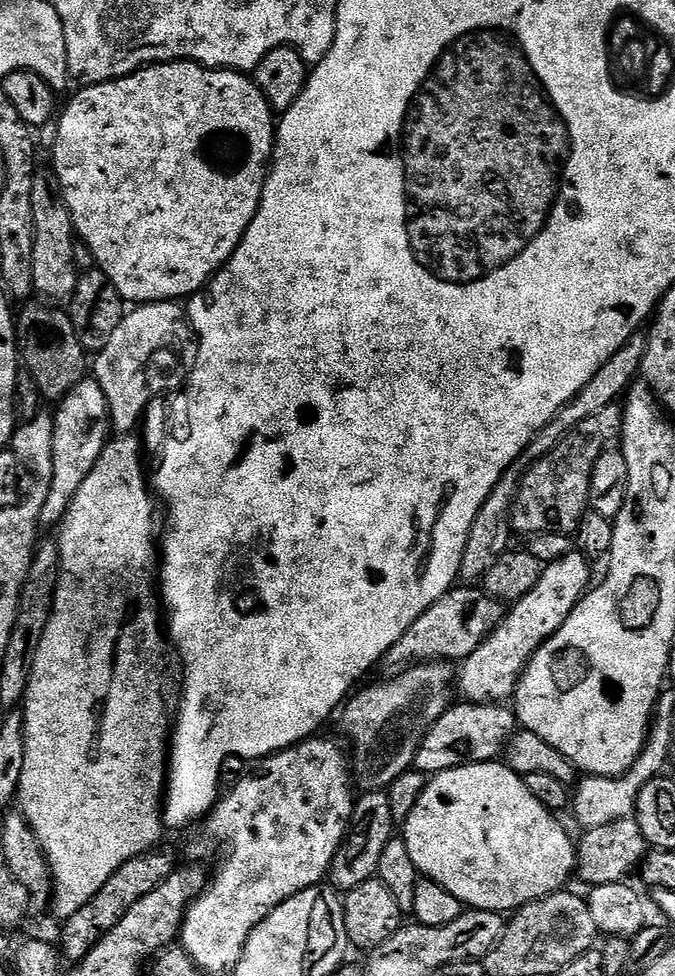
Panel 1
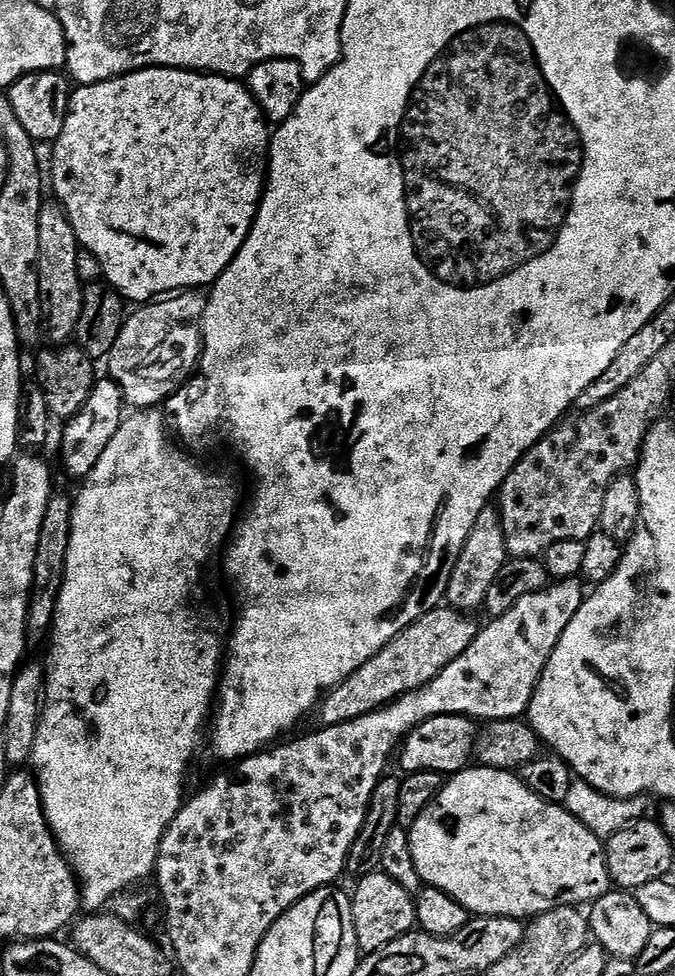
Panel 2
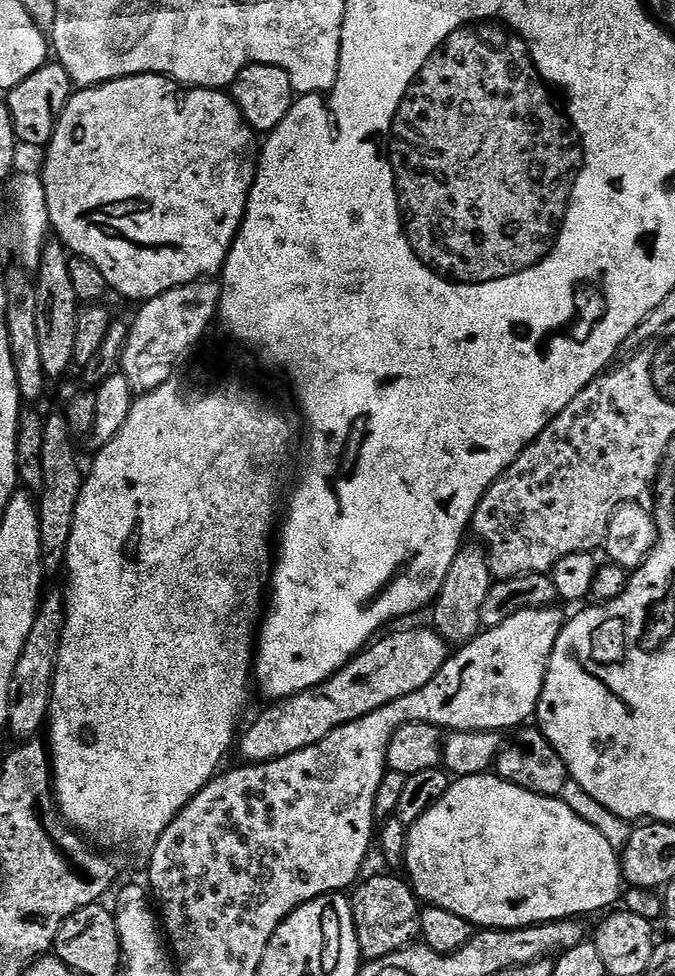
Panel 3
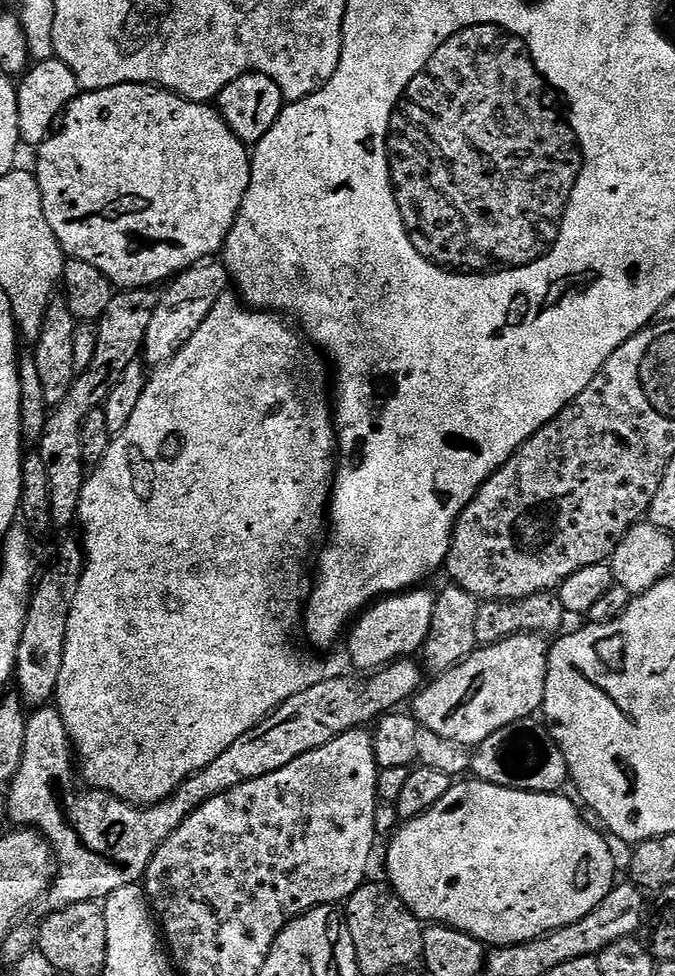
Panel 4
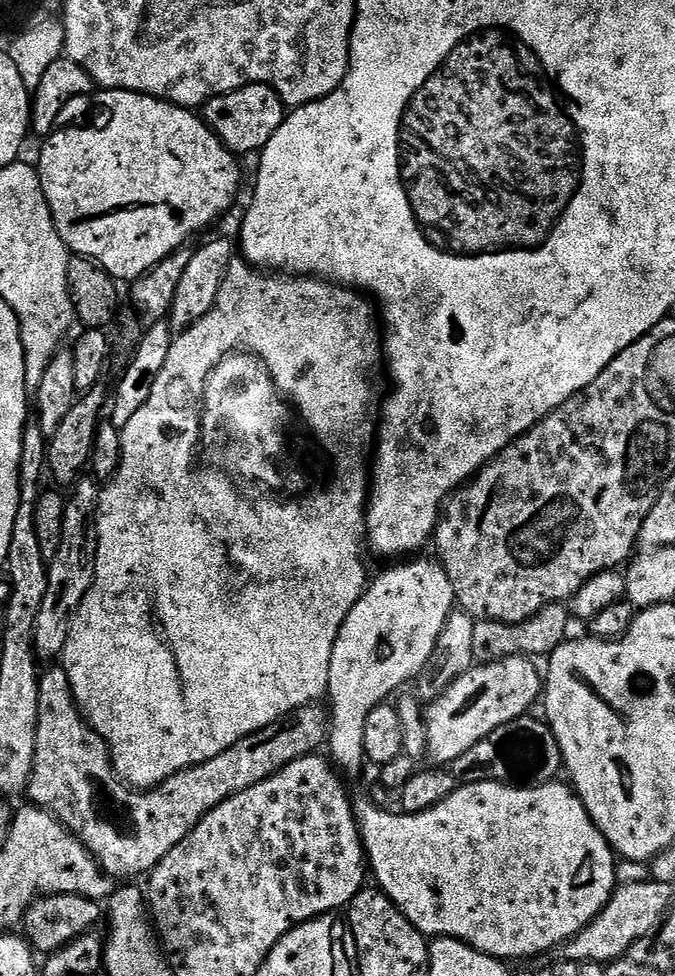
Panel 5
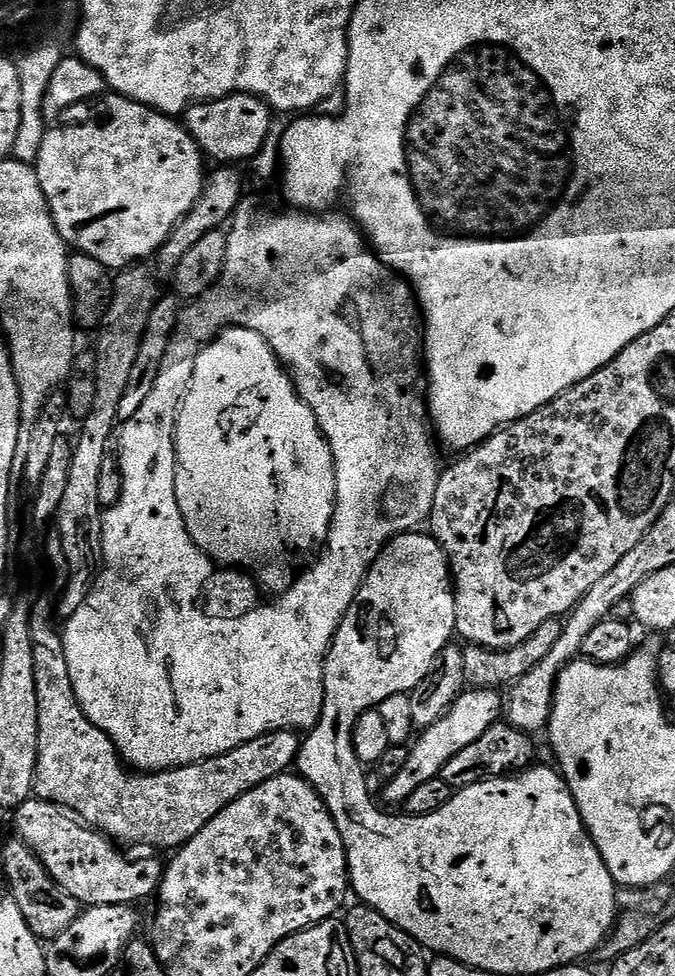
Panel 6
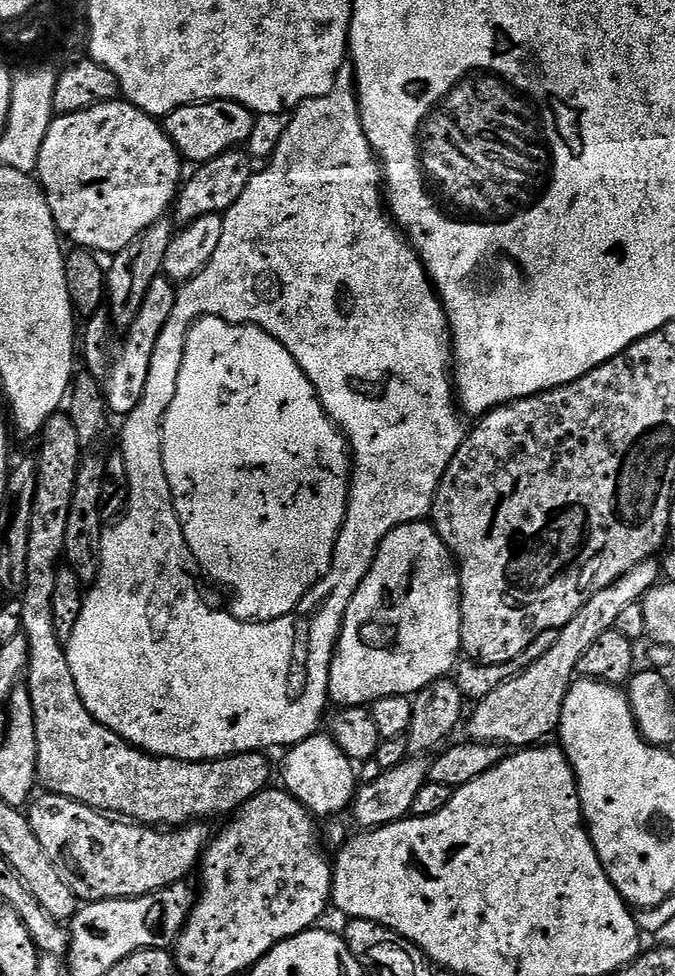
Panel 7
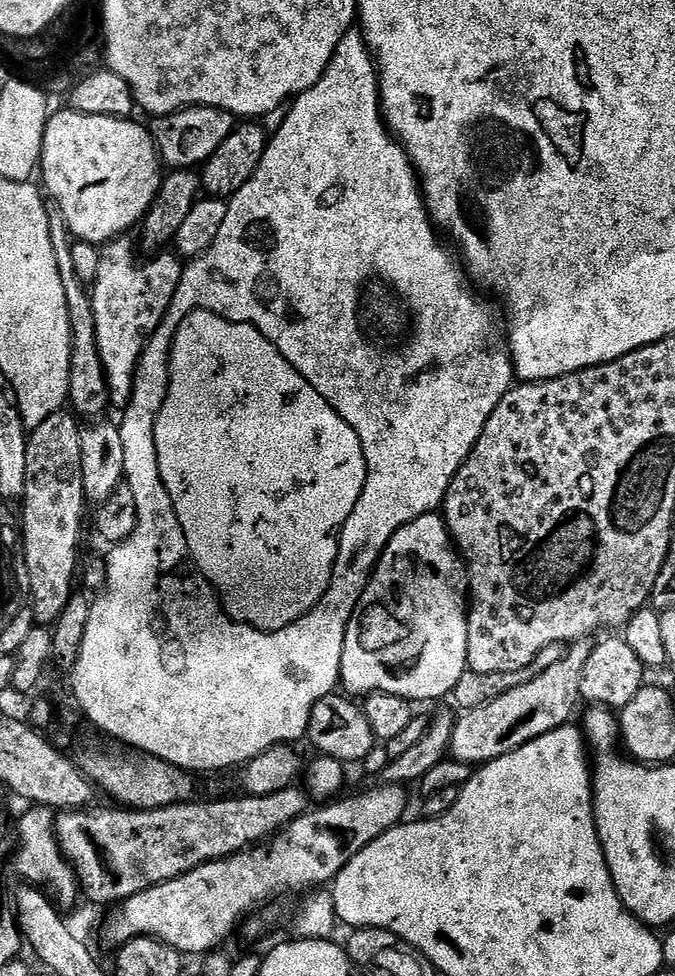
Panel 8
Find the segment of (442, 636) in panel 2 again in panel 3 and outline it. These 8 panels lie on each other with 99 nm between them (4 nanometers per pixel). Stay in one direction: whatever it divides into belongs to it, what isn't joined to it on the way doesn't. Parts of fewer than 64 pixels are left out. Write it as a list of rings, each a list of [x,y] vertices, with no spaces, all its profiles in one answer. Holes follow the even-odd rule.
[[[431,626],[404,628],[401,632],[391,632],[384,634],[389,636],[381,635],[375,642],[369,644],[345,668],[339,668],[330,679],[322,682],[318,687],[308,688],[297,696],[290,696],[287,700],[268,706],[272,708],[266,709],[245,730],[241,740],[239,737],[238,748],[240,744],[240,752],[245,756],[243,759],[250,764],[265,764],[271,760],[286,758],[306,746],[314,746],[315,743],[322,742],[334,730],[386,706],[387,703],[394,702],[406,694],[414,694],[414,690],[422,690],[422,686],[426,686],[426,682],[430,682],[430,678],[434,678],[434,674],[438,674],[438,670],[442,670],[442,666],[447,662],[450,645]]]

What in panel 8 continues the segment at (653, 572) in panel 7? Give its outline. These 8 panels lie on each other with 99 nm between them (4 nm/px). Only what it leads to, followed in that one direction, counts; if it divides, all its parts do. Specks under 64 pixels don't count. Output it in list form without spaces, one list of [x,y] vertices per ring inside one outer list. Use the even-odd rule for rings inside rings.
[[[591,639],[575,641],[561,660],[554,661],[537,676],[506,690],[506,694],[494,698],[494,702],[486,702],[486,706],[478,706],[478,710],[463,713],[454,726],[454,738],[450,738],[451,759],[483,766],[526,746],[526,742],[534,742],[534,738],[542,738],[542,734],[550,734],[550,730],[565,727],[576,707],[581,707],[582,670],[593,647]]]

